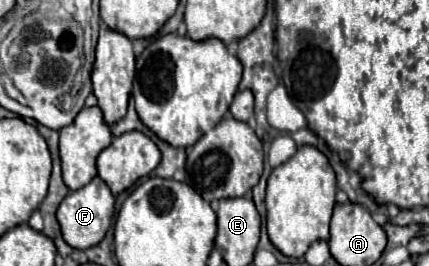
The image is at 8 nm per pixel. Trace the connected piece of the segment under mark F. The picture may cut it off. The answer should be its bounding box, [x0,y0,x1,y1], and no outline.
[57,177,115,249]

